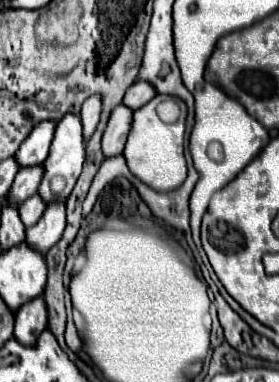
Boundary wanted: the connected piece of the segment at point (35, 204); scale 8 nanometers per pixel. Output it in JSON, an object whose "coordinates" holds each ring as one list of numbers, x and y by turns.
{"coordinates":[[38,193,32,195,32,197,28,197,28,199,22,203,22,223,24,223,26,227,36,225,38,219,42,217,44,209,46,209,46,203,44,203,44,199,42,199]]}

